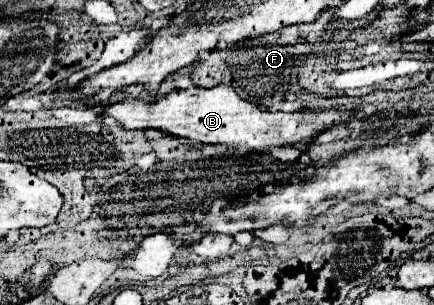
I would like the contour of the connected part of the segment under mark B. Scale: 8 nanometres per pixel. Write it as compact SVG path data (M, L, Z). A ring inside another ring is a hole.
M217 85L213 89L189 87L185 91L171 91L153 103L147 103L143 99L125 99L107 105L101 115L117 119L125 129L157 129L173 137L183 137L209 145L247 145L251 149L273 149L307 141L311 135L349 119L353 111L325 109L297 113L265 113L253 103L241 99L231 87Z

